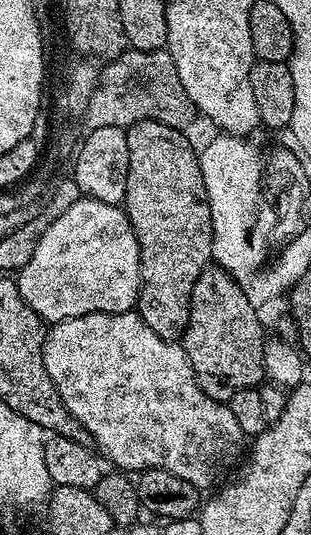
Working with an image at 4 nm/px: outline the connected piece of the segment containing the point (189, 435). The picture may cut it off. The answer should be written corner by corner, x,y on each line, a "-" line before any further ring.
134,311
119,315
96,313
53,324
40,346
44,369
48,369
48,377
52,377
62,404
80,421
87,436
95,439
97,450
109,462
111,459
115,468
137,473
159,467
205,489
209,483
217,484
218,474
241,453
244,436
230,406
208,397
200,389
181,342
152,333

